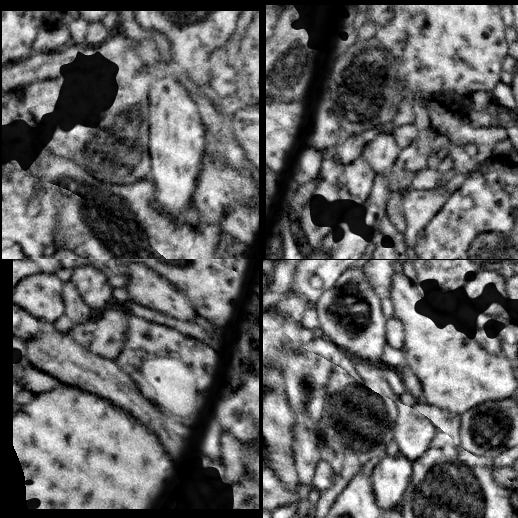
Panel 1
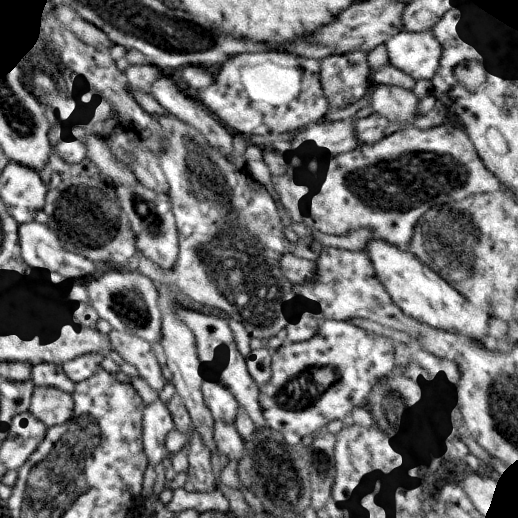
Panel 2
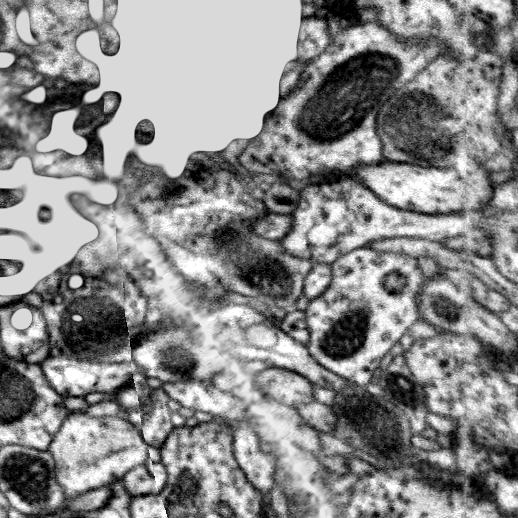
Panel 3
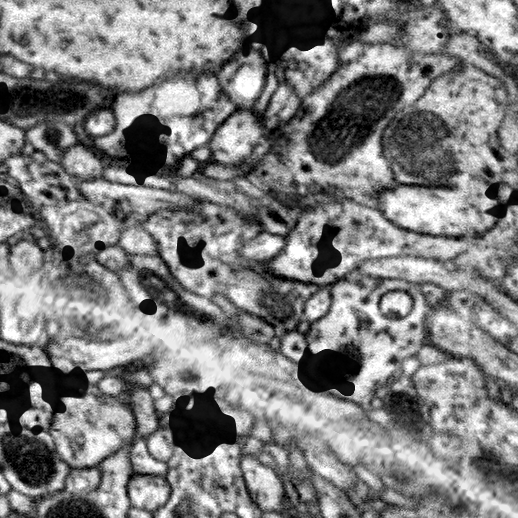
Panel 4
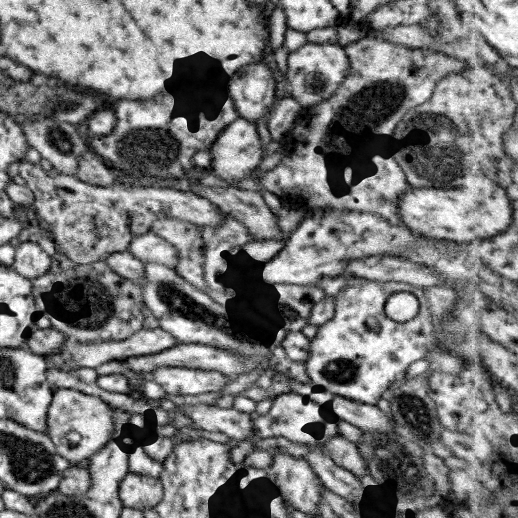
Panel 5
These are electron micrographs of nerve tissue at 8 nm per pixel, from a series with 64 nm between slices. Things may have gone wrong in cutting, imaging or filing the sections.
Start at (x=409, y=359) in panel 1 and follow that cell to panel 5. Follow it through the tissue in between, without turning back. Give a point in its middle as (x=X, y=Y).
(x=80, y=425)

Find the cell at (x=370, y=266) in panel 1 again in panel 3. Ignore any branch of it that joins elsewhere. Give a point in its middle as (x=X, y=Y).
(x=200, y=396)

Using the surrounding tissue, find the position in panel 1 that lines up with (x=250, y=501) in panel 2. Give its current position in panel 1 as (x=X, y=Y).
(x=409, y=82)

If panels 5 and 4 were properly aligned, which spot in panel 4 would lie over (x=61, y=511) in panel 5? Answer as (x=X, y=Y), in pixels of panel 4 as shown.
(x=67, y=514)

